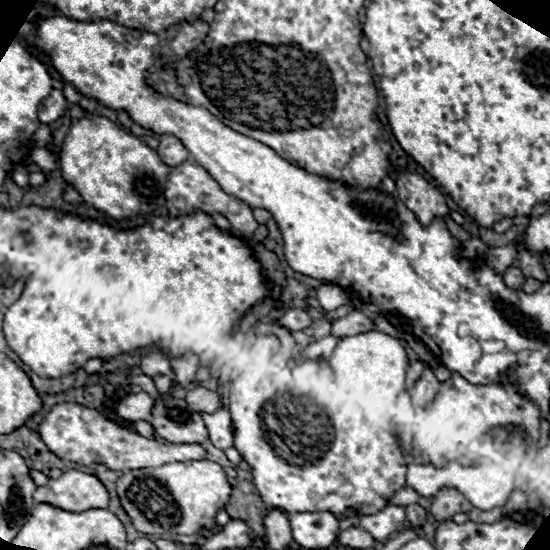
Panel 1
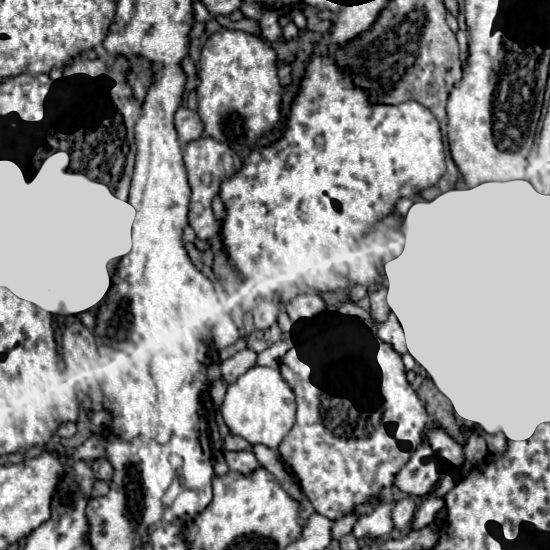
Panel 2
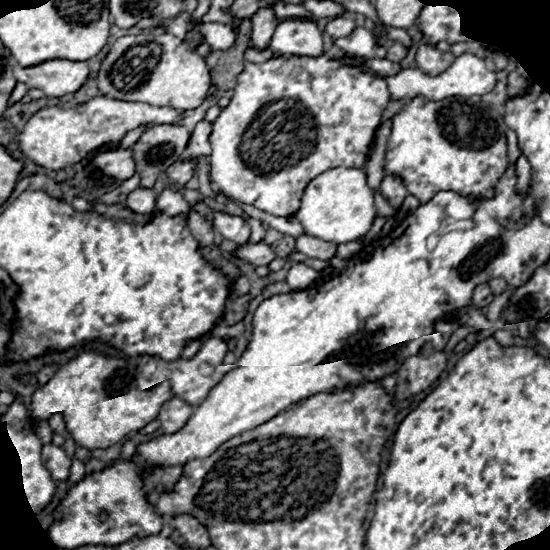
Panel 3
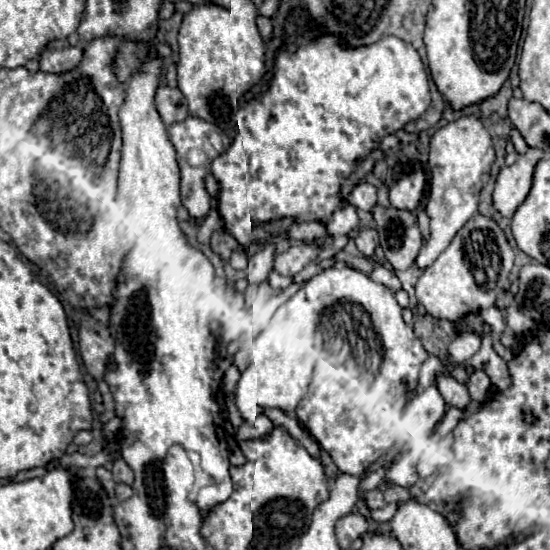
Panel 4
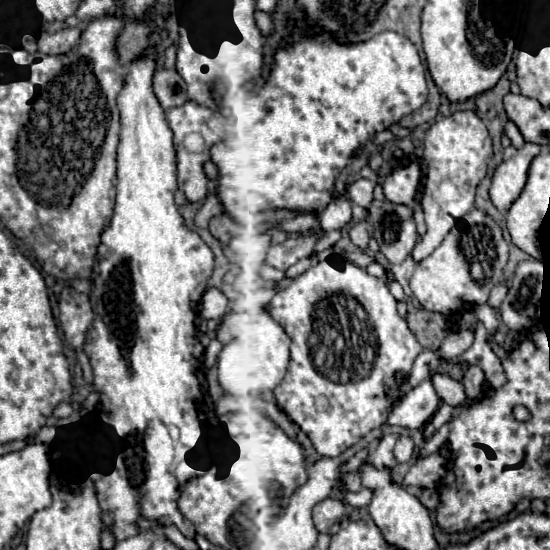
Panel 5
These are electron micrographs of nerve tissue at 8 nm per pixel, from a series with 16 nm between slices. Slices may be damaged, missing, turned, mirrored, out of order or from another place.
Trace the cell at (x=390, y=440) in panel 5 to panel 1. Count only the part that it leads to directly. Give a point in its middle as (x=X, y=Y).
(x=382, y=525)

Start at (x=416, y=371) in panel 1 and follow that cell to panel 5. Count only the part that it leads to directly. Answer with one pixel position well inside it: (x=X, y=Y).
(x=227, y=404)

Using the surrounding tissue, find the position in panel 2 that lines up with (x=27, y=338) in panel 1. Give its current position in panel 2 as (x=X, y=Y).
(x=421, y=134)

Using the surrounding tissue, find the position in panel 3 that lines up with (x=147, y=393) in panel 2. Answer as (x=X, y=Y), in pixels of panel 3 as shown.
(x=394, y=304)

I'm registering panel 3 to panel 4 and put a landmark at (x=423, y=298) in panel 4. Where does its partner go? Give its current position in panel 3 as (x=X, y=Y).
(x=199, y=97)

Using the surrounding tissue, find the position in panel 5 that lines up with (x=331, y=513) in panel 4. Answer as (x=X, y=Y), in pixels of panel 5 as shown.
(x=308, y=496)

